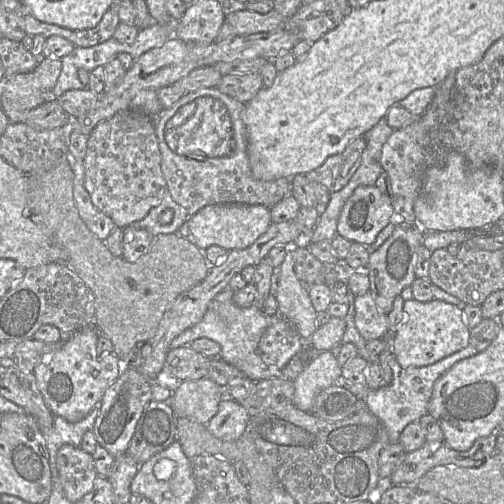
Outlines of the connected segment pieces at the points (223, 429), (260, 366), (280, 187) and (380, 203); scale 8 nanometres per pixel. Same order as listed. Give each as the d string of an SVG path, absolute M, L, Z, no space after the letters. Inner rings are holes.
M224 397L219 404L218 412L206 427L214 437L231 441L239 439L244 434L249 420L250 416L241 403Z
M227 288L214 297L203 319L176 337L171 343L171 349L190 346L193 341L199 338L208 338L221 346L219 358L237 368L246 378L254 382L271 378L294 381L316 354L311 348L310 340L303 340L304 351L293 357L285 367L278 368L266 365L259 355L259 341L266 329L281 319L282 316L279 313L266 315L261 307L256 305L249 308L240 308L233 302L233 294L234 292Z
M210 87L186 93L171 108L163 109L154 119L161 169L168 190L189 217L213 204L263 205L272 208L288 195L292 195L292 181L289 178L262 181L253 176L247 154L247 131L242 121L244 109L244 103L221 93L217 87Z
M359 186L344 204L337 234L353 243L369 246L389 224L394 213L391 200L376 186Z

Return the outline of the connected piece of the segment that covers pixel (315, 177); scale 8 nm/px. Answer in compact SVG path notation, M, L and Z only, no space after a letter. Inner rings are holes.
M358 137L342 153L328 157L320 167L306 175L310 180L323 185L330 193L340 191L360 166L365 148L365 138Z

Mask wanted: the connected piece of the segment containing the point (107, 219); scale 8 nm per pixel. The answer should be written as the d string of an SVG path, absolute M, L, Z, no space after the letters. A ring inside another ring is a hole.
M69 151L68 159L74 172L73 196L79 215L88 229L105 242L116 225L110 216L100 211L92 203L91 196L85 188L84 162L75 161Z

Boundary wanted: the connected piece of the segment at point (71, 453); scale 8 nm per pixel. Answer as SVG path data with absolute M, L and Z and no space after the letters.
M64 444L57 452L56 467L63 494L70 502L80 502L92 490L97 470L91 454Z

